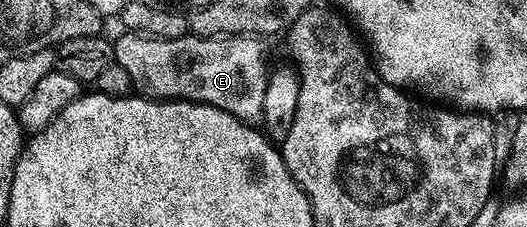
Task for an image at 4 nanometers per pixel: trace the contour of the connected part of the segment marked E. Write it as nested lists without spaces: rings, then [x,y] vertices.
[[[120,33],[114,39],[114,63],[126,69],[141,96],[161,101],[205,103],[222,109],[244,123],[259,124],[270,62],[259,38],[226,35],[207,39],[186,34],[177,39],[149,39],[146,35]]]

